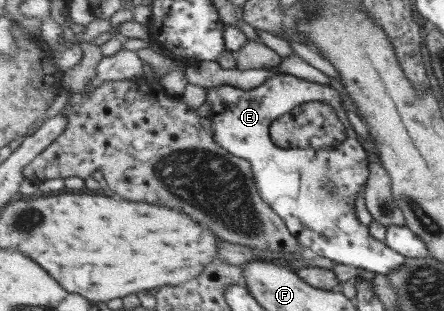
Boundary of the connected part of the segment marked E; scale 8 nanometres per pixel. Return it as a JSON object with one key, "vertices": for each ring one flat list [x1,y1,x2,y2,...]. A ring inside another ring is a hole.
{"vertices":[[280,73,270,77,266,84,261,87,244,90,242,86,222,85,206,89,210,111,208,115,214,122,214,139,222,144,223,148,240,158,248,160,253,167,253,175,257,183,258,191,266,200,266,203,273,207,279,216,285,221,292,235,297,236,302,245,309,247,313,252,322,257,334,260,338,264,353,266,356,270,368,270,374,274,390,275,394,271,404,266,408,258,391,248,384,241,378,241,370,235,368,227,358,221,354,211,354,201,358,193,366,191,366,183,370,179,370,155,366,151,362,141,358,139,358,133,354,131,352,123,348,121,346,109,342,108,342,100,338,91,330,86,310,83,295,77,294,75],[320,101,328,103,337,111,341,112,346,127,348,138,337,144,330,145,328,149,316,149,307,147,306,149,282,149,275,145,270,137,270,126,274,120,292,111,296,106]]}

